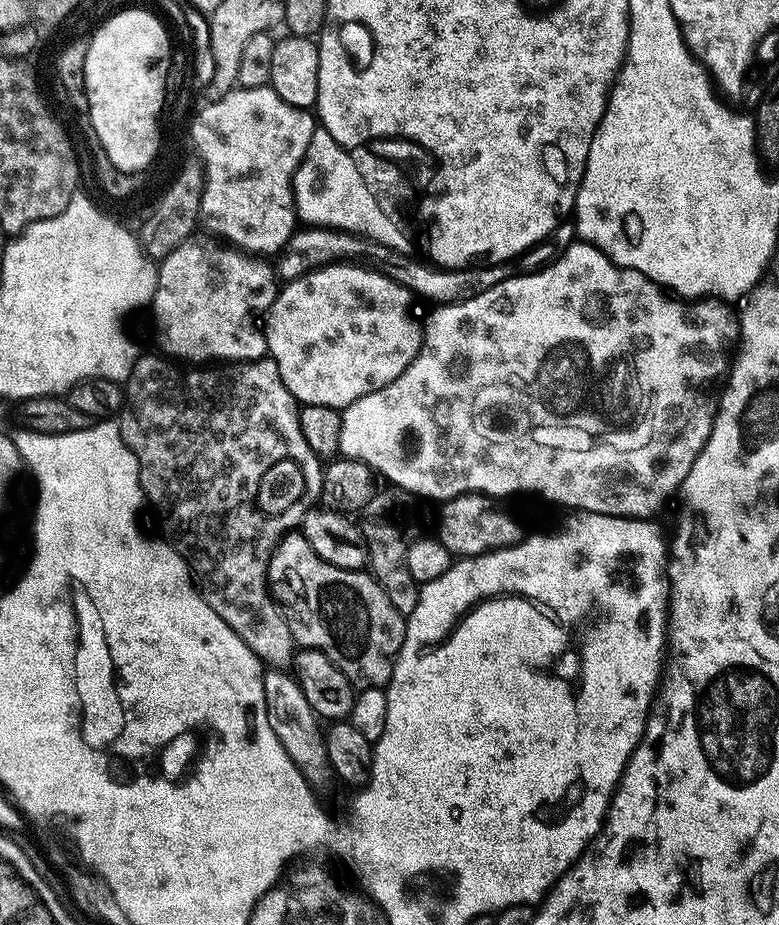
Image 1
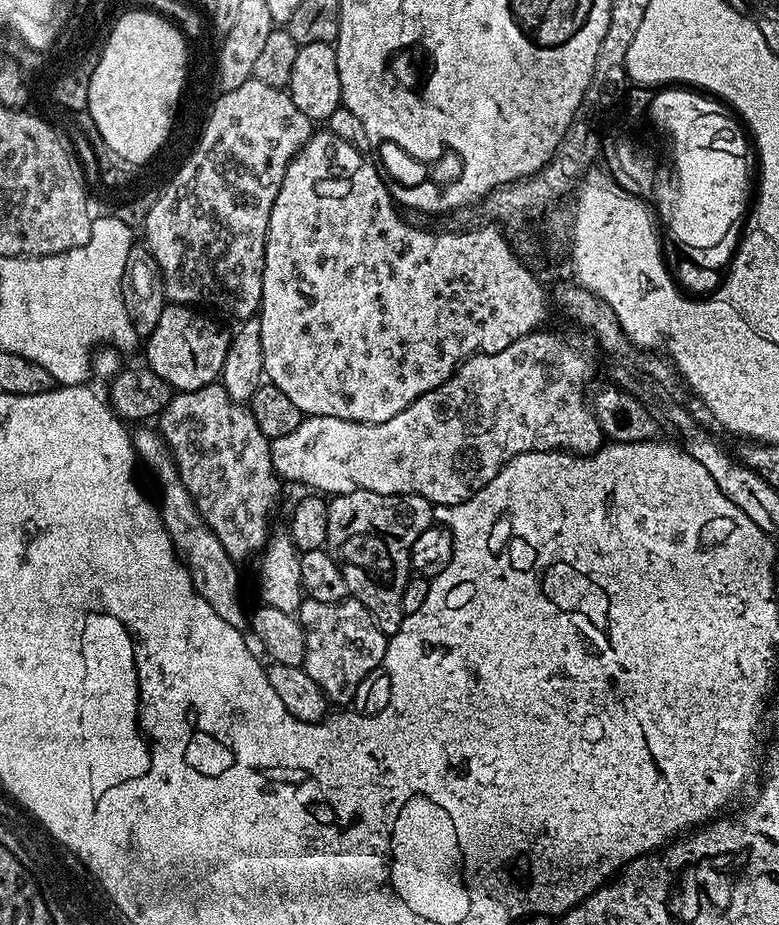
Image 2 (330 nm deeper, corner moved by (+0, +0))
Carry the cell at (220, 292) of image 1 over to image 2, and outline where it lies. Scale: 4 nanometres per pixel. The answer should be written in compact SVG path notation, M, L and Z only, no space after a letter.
M169 303L162 318L147 336L144 348L146 366L176 392L193 392L221 379L230 343L229 333L219 332L212 320L199 316L195 307Z

